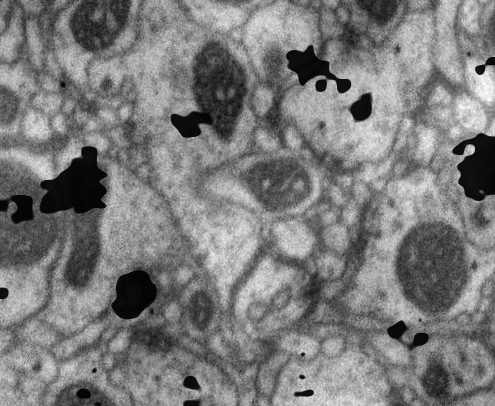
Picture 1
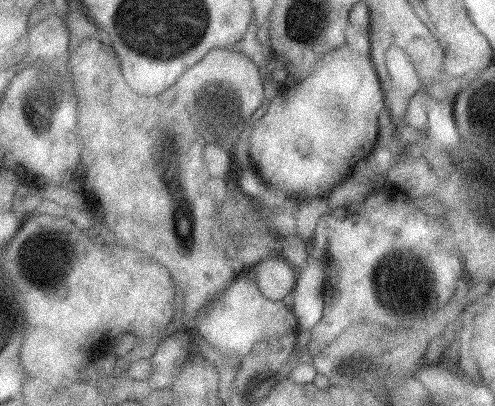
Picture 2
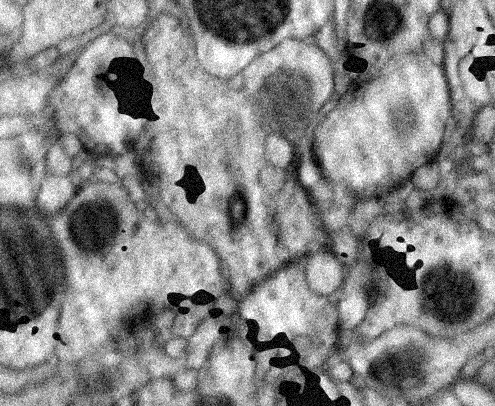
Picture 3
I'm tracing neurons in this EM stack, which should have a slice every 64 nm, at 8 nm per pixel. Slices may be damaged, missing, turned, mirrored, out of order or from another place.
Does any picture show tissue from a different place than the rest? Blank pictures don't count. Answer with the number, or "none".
none

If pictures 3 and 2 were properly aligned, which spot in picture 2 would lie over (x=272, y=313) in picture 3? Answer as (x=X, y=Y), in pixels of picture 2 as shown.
(x=229, y=324)

